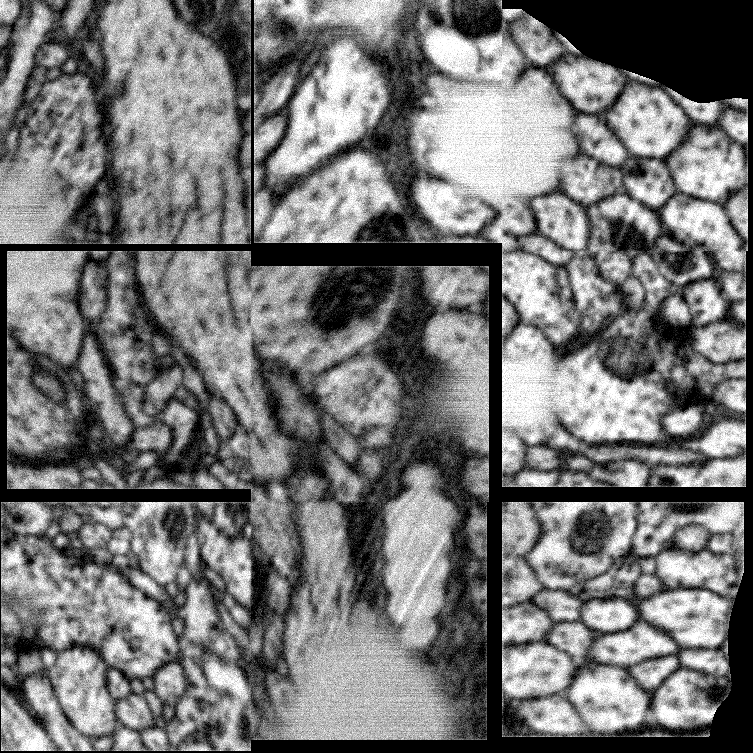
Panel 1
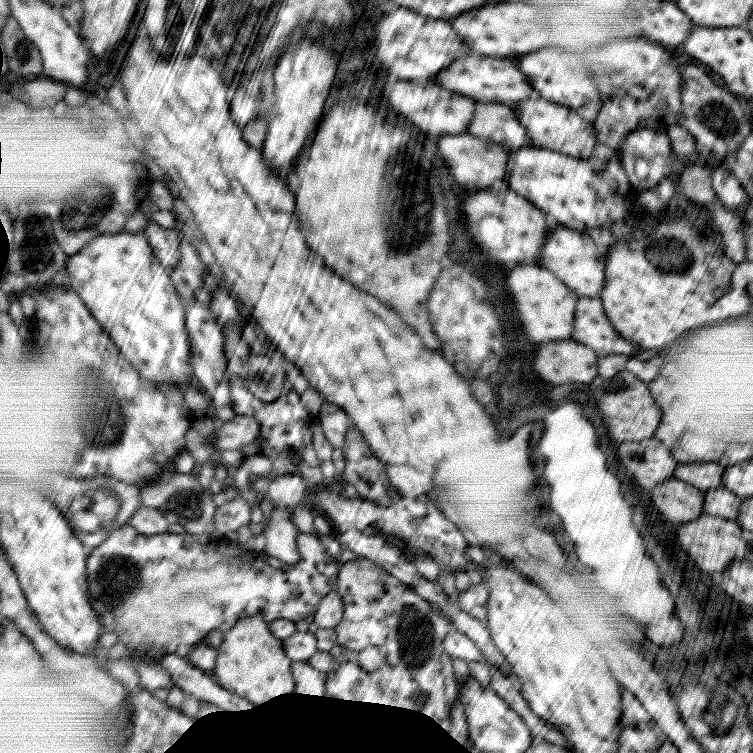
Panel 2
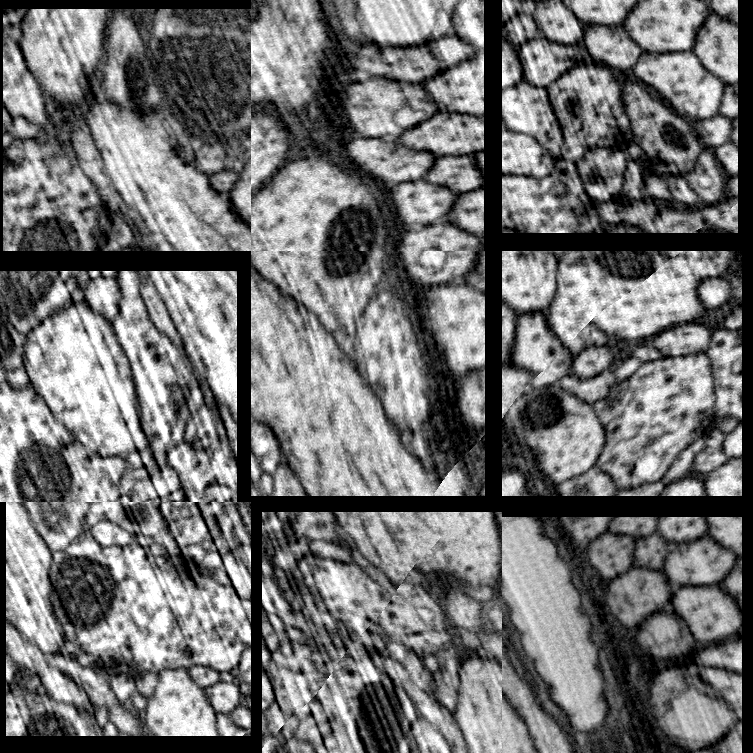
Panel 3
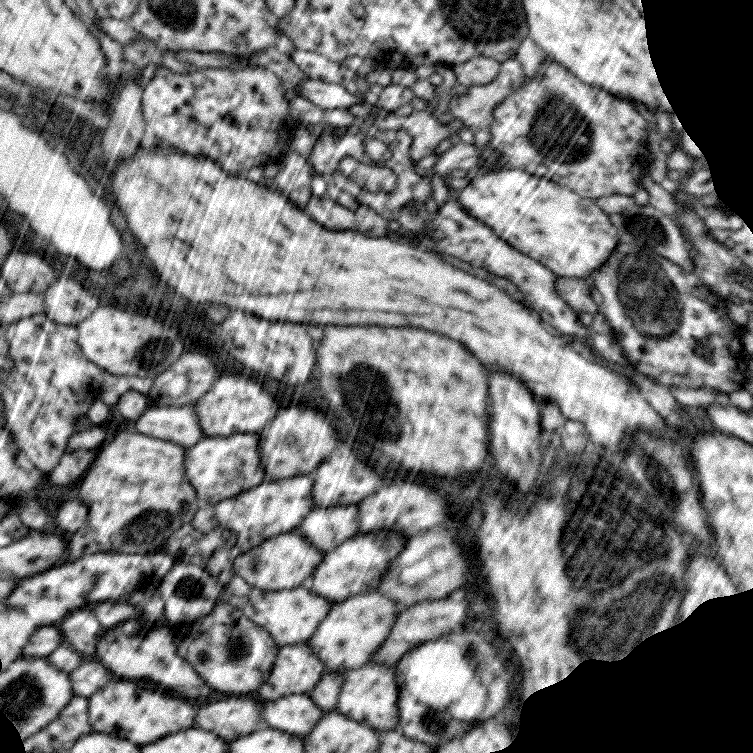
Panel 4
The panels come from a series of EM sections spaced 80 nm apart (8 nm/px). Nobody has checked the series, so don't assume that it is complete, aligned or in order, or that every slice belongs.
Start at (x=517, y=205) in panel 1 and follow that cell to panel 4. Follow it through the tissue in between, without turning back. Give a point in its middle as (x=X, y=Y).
(x=358, y=563)

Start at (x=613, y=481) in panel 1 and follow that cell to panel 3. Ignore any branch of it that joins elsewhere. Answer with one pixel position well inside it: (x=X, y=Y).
(x=687, y=339)

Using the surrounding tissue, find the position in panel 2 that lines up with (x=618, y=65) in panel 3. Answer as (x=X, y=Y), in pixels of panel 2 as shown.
(x=661, y=39)

